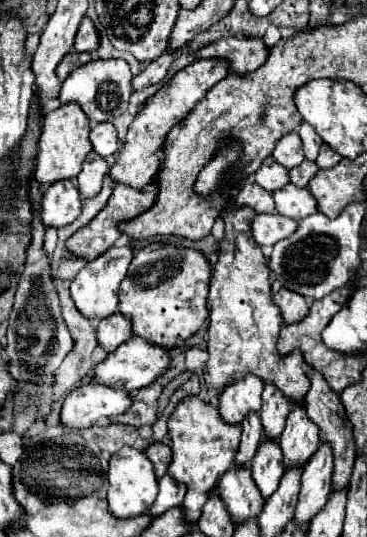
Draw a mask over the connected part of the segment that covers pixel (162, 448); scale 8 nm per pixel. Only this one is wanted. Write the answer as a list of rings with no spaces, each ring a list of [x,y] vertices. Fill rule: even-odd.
[[[154,442],[148,446],[146,450],[146,456],[148,460],[154,464],[154,474],[156,478],[162,478],[168,470],[168,464],[172,460],[172,450],[168,444],[162,444],[162,442]]]

